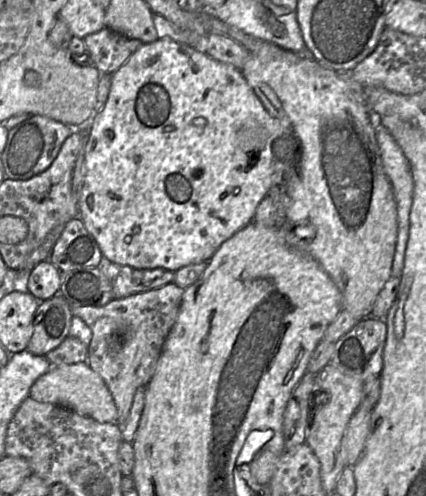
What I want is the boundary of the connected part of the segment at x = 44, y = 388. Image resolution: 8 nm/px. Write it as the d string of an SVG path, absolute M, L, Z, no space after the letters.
M86 361L53 366L50 371L41 375L33 383L29 393L29 396L36 401L70 408L101 423L116 423L117 421L117 408L107 385Z

